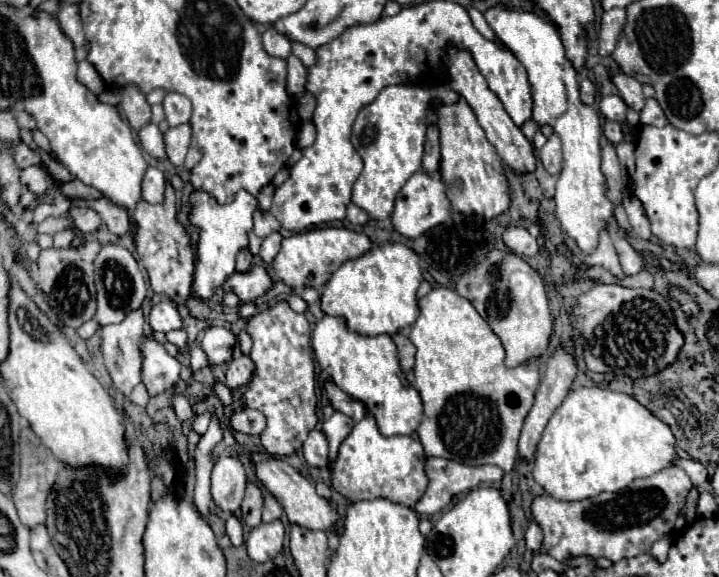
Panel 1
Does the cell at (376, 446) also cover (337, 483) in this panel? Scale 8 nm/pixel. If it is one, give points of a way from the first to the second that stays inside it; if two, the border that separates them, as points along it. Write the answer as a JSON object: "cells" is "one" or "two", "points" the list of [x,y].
{"cells":"one","points":[[372,469],[342,489]]}

